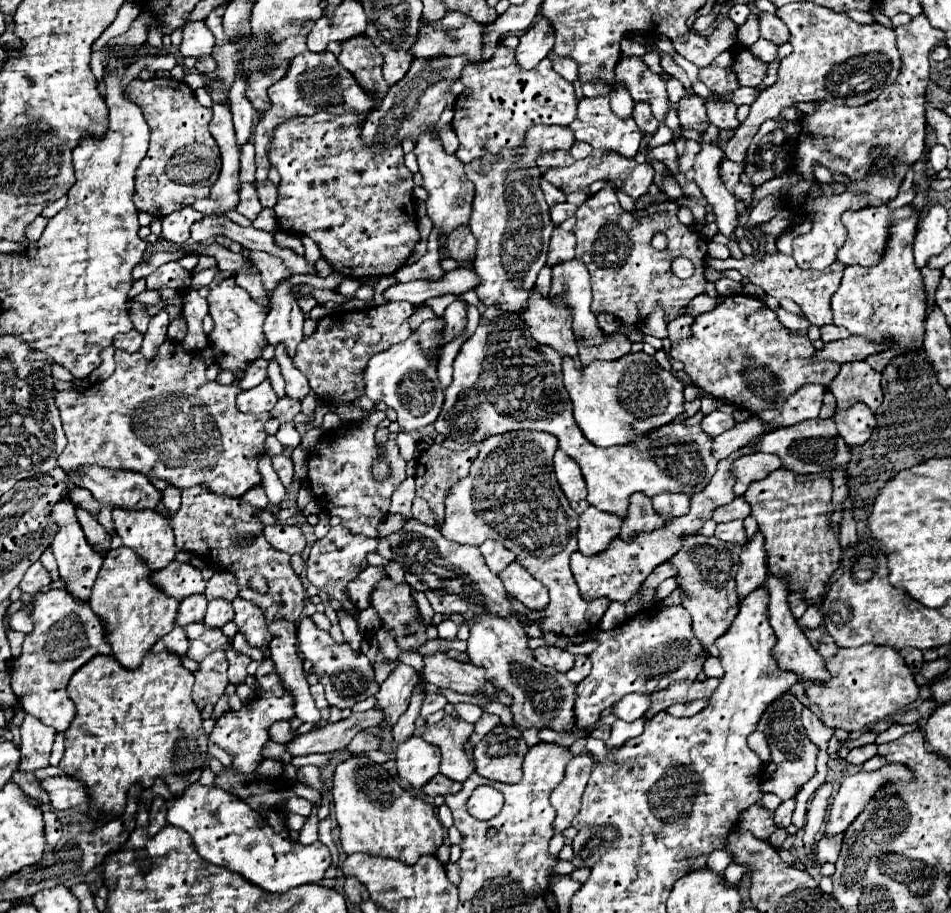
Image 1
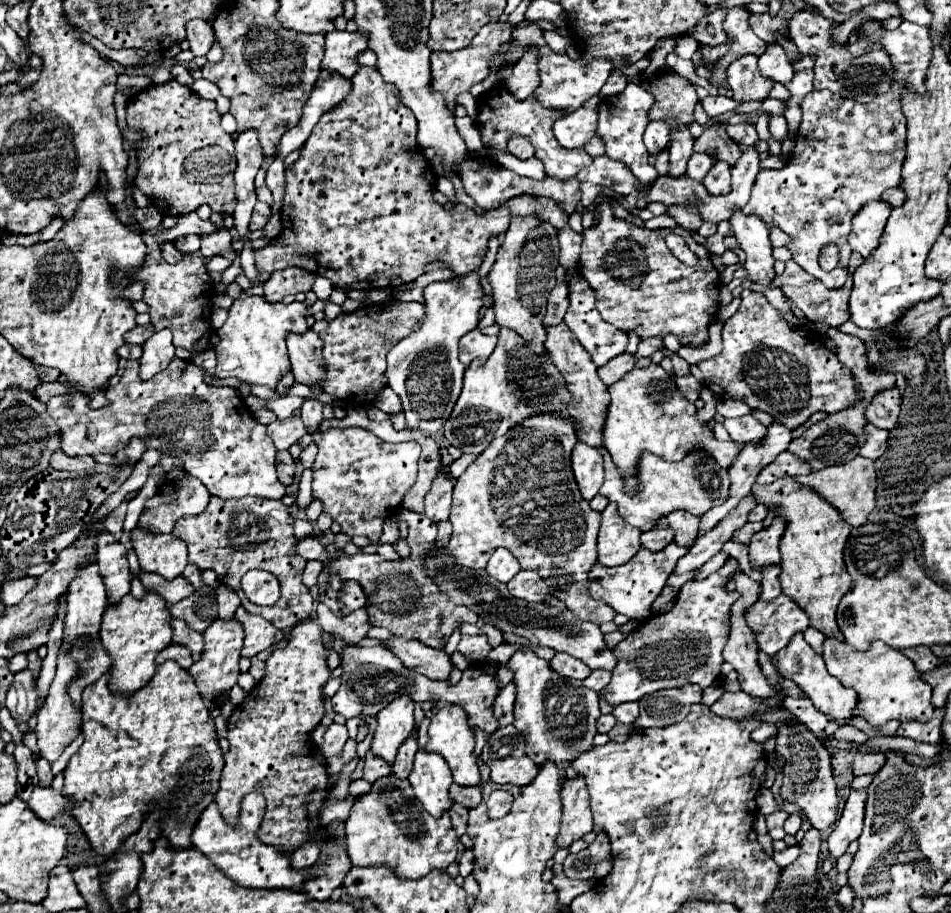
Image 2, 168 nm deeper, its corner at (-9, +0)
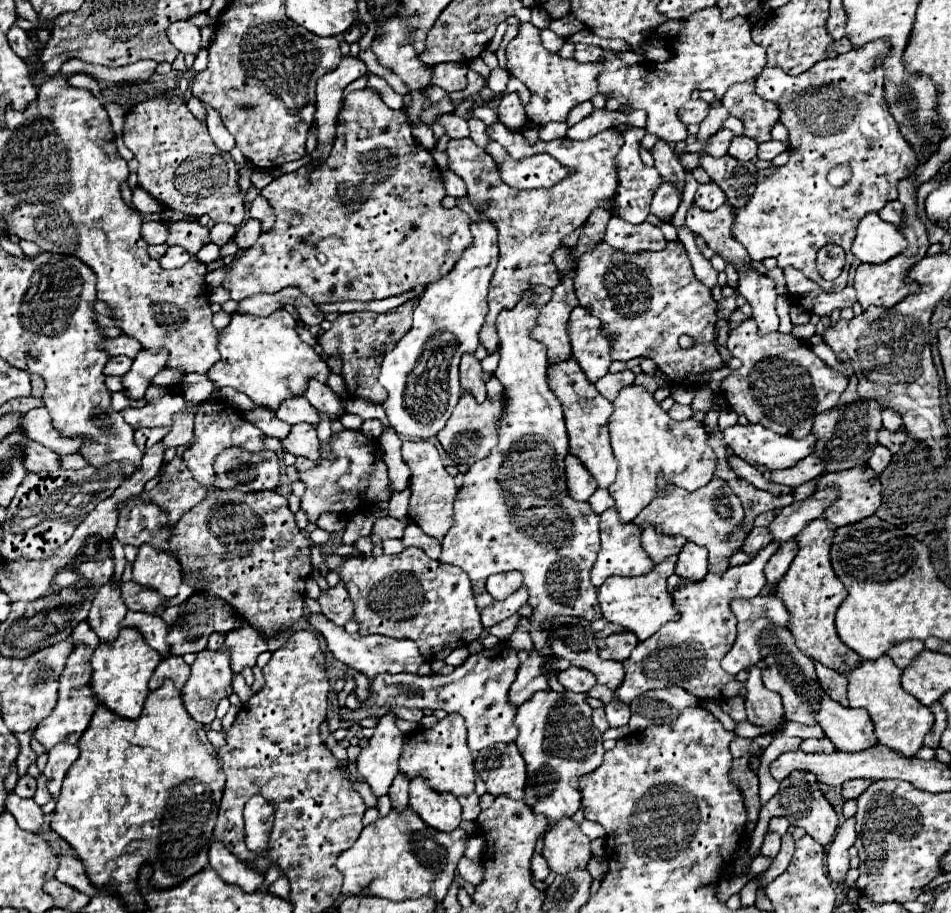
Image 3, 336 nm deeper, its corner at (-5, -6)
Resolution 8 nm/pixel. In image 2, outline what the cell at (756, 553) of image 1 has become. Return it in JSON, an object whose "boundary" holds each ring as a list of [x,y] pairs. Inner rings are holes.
{"boundary":[[[774,518],[770,526],[756,532],[750,542],[750,564],[752,568],[760,570],[764,564],[778,564],[780,562],[780,538],[786,530],[784,518]]]}

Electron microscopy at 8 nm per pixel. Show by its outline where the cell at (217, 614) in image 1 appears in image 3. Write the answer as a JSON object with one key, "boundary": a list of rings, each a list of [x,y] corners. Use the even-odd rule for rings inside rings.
{"boundary":[[[200,650],[196,654],[196,660],[192,664],[192,674],[186,682],[186,686],[182,688],[182,698],[184,698],[184,706],[188,710],[188,714],[208,726],[214,718],[216,718],[216,706],[222,698],[232,694],[232,670],[230,670],[230,660],[228,660],[228,652],[224,650]]]}

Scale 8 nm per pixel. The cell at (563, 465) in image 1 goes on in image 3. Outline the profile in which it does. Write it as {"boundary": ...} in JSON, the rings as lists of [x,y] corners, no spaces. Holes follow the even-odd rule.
{"boundary":[[[572,454],[566,456],[566,482],[568,494],[578,502],[586,502],[598,488],[592,474],[582,466],[582,460]]]}

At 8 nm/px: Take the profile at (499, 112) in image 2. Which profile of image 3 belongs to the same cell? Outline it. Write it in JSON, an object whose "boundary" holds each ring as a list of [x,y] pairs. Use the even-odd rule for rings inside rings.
{"boundary":[[[538,154],[528,158],[528,186],[524,188],[548,188],[570,174],[572,170],[562,166],[556,158],[548,154]]]}

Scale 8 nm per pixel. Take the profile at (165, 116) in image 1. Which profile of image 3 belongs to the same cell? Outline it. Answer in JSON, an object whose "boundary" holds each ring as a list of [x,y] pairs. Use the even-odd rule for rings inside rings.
{"boundary":[[[154,96],[150,100],[138,102],[134,110],[126,116],[122,140],[126,148],[138,160],[138,186],[152,194],[164,208],[184,212],[184,214],[208,214],[214,222],[228,222],[238,226],[244,220],[244,204],[242,196],[238,194],[238,172],[236,162],[232,160],[230,152],[220,150],[206,128],[206,120],[198,120],[188,108],[186,102],[178,96]]]}

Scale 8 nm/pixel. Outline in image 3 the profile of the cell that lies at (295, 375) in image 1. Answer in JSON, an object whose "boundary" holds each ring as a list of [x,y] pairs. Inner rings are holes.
{"boundary":[[[300,422],[300,424],[292,426],[288,438],[282,440],[282,446],[286,452],[290,452],[294,456],[306,456],[312,462],[318,462],[320,440],[316,436],[316,428],[308,422]]]}

